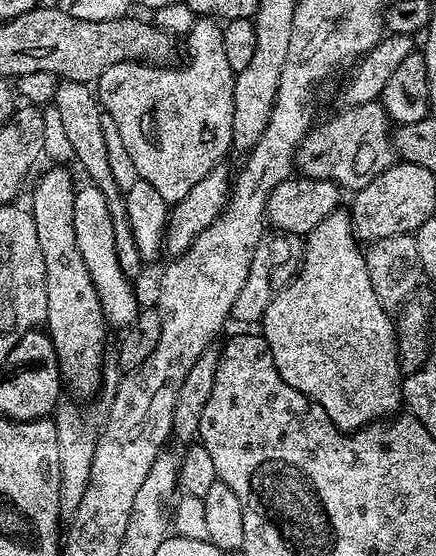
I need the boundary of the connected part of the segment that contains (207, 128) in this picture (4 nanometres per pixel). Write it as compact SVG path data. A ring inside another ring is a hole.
M214 18L195 19L190 35L185 37L184 44L186 44L186 52L190 57L187 58L186 64L180 65L179 68L159 66L141 60L126 60L116 62L108 70L104 70L96 81L98 103L101 104L101 109L108 117L109 123L114 123L114 128L118 131L118 138L122 142L120 144L121 151L127 152L132 157L132 163L136 165L136 174L139 180L148 182L148 186L153 186L160 194L160 198L164 198L167 204L171 206L177 204L180 198L184 198L184 194L188 194L188 190L192 190L192 186L196 186L196 182L200 182L200 178L204 178L204 174L212 171L217 164L223 163L227 159L225 156L232 152L234 143L232 138L232 114L234 113L234 78L236 74L232 70L232 66L228 66L228 58L224 54L222 24Z

